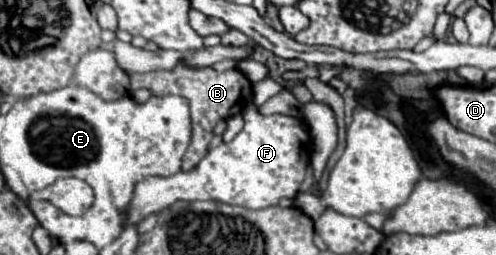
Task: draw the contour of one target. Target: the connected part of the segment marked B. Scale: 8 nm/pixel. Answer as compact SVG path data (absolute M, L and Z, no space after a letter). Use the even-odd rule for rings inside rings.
M178 62L172 70L158 70L158 72L148 72L148 74L132 74L130 80L132 90L136 88L146 88L150 90L152 96L182 96L190 104L190 118L192 118L192 140L190 146L182 158L182 170L188 172L192 170L202 156L208 152L208 142L214 136L212 130L218 120L228 118L234 108L236 112L242 112L246 106L252 104L252 82L238 70L224 70L216 72L212 68L192 68L186 62Z

